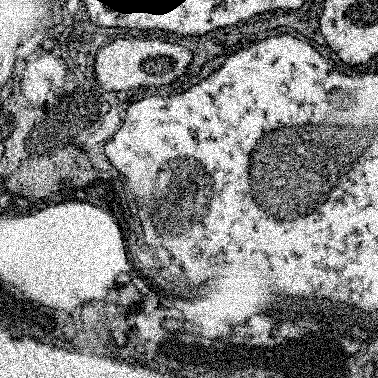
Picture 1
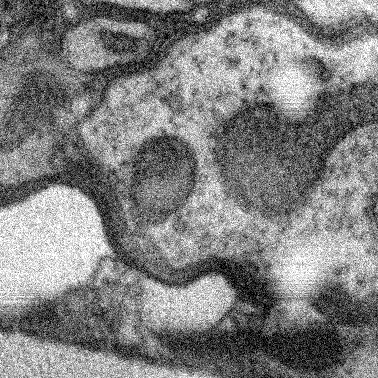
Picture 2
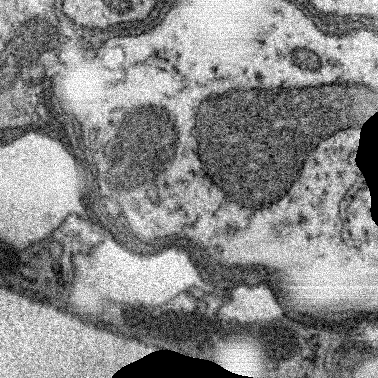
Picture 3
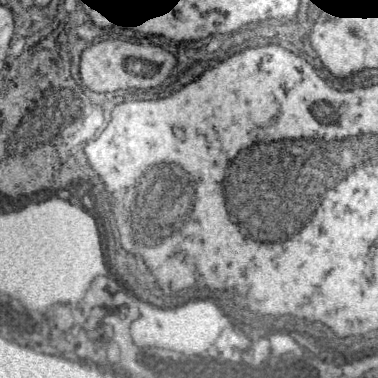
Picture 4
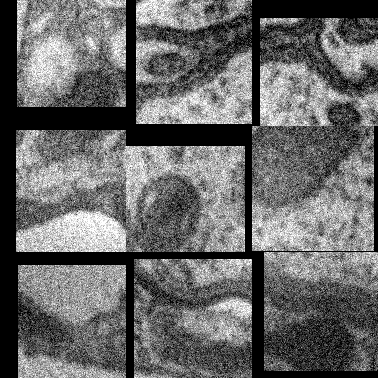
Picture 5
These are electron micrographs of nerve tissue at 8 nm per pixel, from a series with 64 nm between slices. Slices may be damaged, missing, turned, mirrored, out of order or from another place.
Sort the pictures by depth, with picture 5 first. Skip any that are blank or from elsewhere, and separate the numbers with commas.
5, 1, 4, 2, 3

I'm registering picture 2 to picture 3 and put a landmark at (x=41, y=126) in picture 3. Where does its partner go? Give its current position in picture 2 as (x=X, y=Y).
(x=57, y=176)

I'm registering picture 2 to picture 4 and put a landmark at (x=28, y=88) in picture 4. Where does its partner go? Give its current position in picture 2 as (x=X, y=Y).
(x=19, y=76)

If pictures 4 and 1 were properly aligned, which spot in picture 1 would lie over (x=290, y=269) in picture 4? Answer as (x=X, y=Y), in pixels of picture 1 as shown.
(x=313, y=254)

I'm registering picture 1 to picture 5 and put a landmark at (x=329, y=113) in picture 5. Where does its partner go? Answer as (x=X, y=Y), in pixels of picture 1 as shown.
(x=330, y=99)

